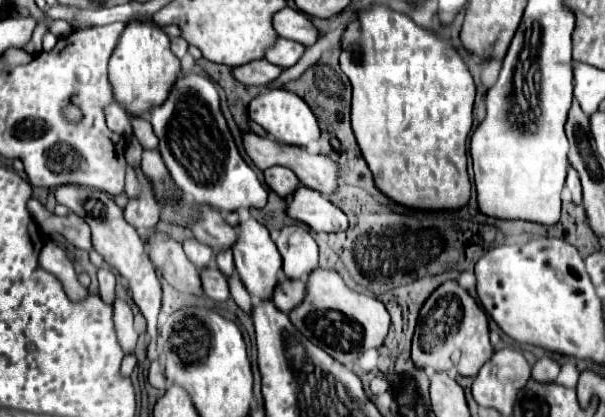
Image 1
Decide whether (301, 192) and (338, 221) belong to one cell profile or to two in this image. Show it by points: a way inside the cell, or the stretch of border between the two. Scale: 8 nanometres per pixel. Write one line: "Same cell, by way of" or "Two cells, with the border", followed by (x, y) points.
Same cell, by way of (320, 204)

